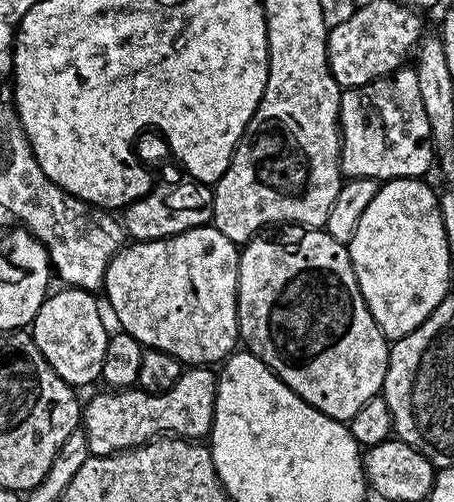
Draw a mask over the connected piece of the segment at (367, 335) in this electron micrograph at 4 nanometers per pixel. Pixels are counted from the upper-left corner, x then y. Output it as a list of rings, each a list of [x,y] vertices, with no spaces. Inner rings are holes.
[[[310,228],[303,234],[306,235],[295,246],[281,246],[278,242],[269,242],[268,239],[262,238],[263,236],[255,236],[241,247],[238,256],[238,332],[244,346],[246,342],[245,349],[256,355],[288,389],[299,394],[308,405],[324,412],[329,418],[335,418],[337,422],[349,423],[350,418],[356,416],[356,412],[360,412],[364,404],[368,404],[368,400],[381,395],[390,359],[390,346],[388,339],[380,332],[376,320],[372,320],[372,312],[368,312],[368,304],[364,304],[364,296],[358,287],[347,243],[332,240],[332,236],[322,228]]]

